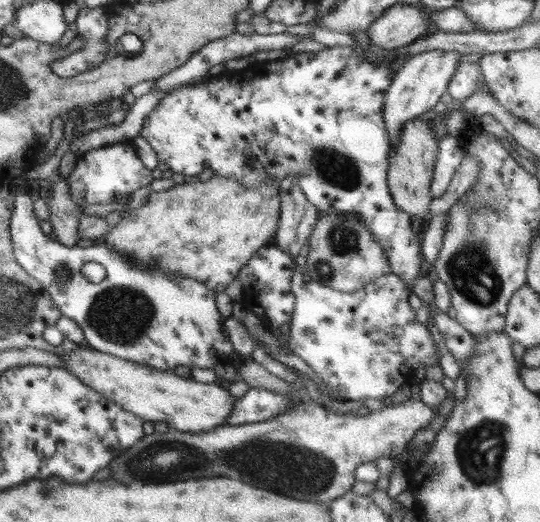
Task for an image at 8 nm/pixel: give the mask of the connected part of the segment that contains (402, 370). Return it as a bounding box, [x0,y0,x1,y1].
[290,268,438,401]

